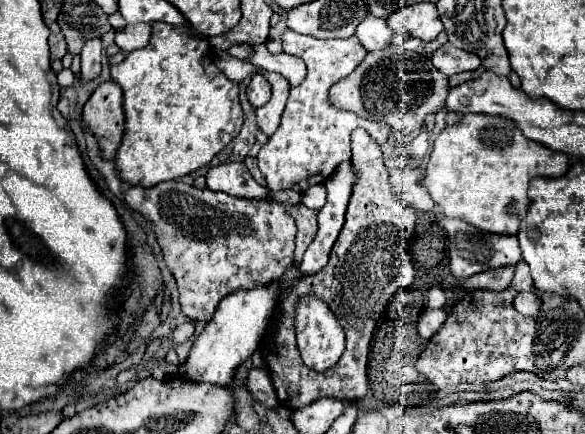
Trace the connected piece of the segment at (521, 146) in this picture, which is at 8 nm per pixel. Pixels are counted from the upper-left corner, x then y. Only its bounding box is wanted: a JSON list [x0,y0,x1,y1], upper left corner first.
[424,114,566,235]

